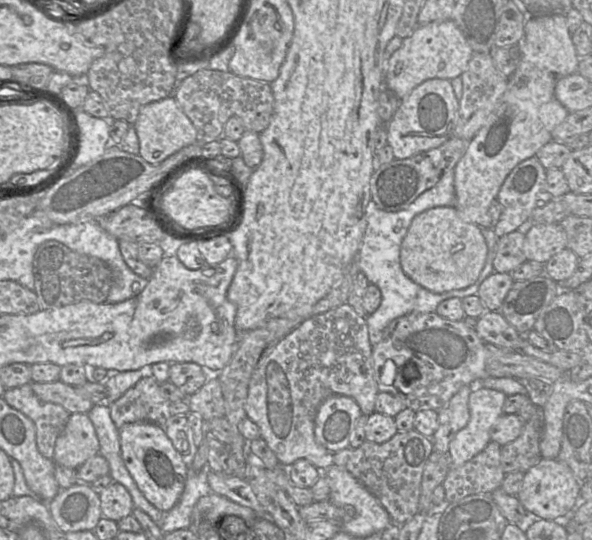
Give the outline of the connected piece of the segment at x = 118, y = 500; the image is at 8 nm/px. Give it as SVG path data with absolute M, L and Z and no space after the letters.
M113 481L99 494L99 498L102 516L115 522L132 515L135 508L129 491L118 482Z

